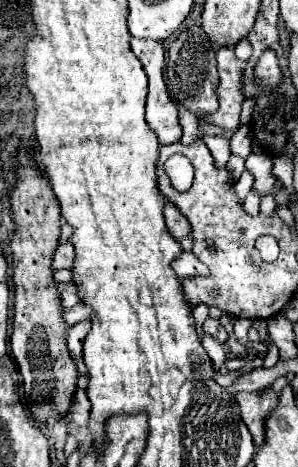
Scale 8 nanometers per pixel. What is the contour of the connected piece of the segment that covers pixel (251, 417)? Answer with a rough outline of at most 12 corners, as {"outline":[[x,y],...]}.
{"outline":[[273,390],[241,392],[235,398],[255,444],[265,442],[265,416],[277,408]]}

